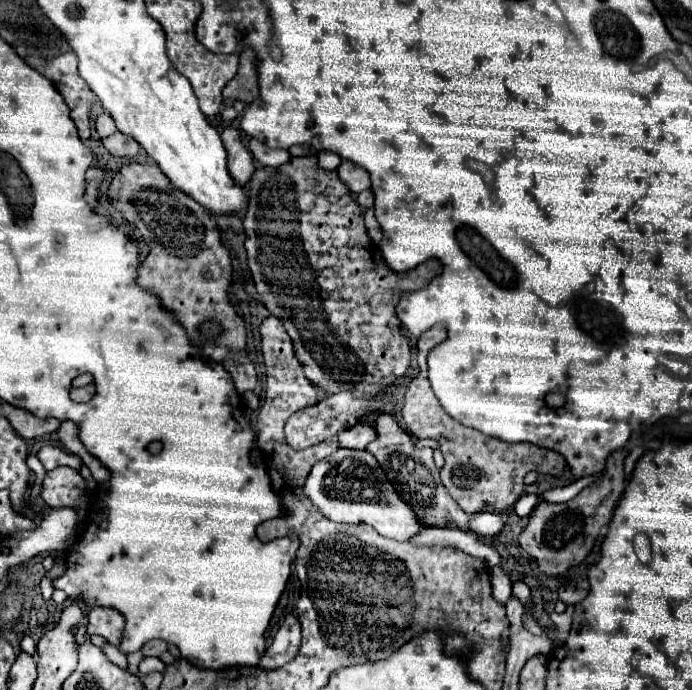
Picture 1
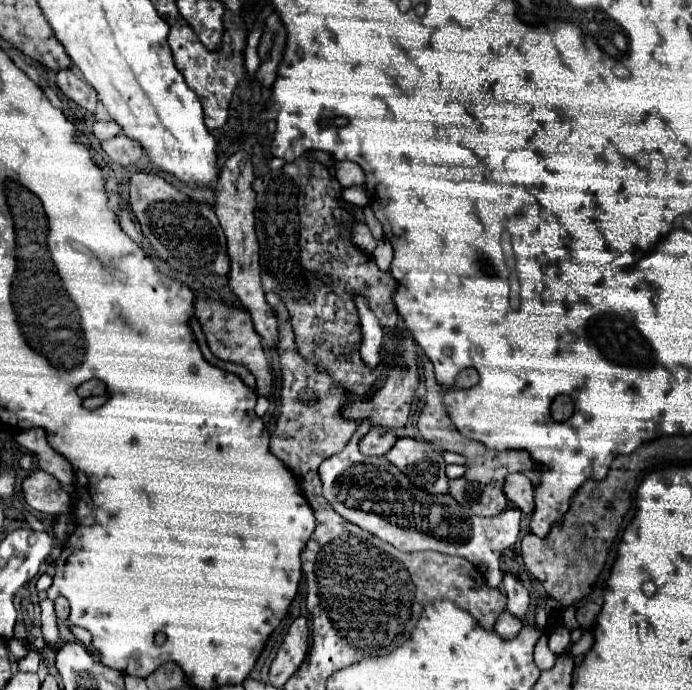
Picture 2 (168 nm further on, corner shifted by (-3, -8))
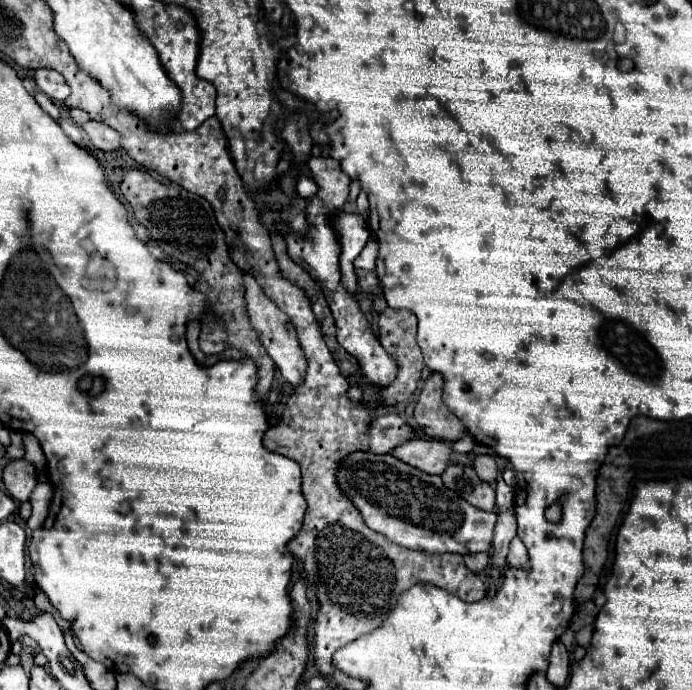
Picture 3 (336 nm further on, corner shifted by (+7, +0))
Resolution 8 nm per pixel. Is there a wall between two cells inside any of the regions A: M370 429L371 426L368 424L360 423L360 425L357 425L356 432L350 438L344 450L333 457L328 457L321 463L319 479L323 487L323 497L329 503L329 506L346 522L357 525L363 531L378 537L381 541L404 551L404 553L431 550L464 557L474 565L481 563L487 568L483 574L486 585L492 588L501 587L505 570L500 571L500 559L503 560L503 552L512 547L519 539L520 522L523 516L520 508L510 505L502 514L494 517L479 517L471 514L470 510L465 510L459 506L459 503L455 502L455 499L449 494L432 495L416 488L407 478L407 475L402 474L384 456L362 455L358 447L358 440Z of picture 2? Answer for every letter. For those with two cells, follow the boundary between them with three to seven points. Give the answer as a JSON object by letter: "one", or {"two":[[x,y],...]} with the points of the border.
{"A":"one"}

